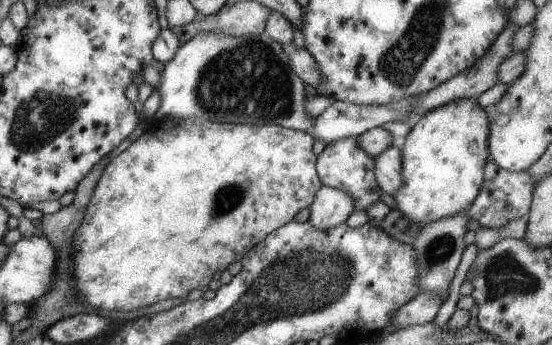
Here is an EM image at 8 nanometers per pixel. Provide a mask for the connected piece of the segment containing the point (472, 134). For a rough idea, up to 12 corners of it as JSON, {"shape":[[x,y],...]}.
{"shape":[[465,98],[410,123],[392,208],[426,224],[468,208],[487,113]]}

